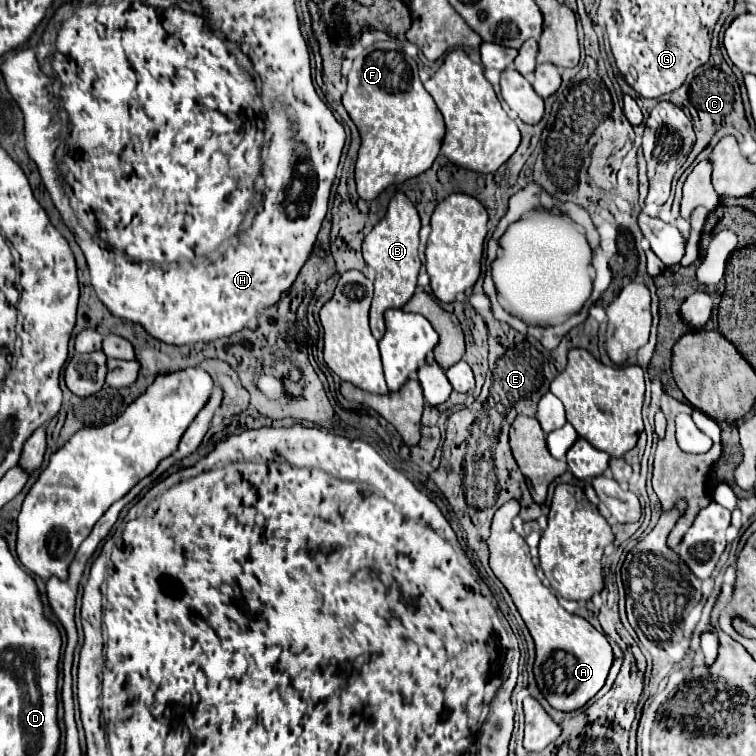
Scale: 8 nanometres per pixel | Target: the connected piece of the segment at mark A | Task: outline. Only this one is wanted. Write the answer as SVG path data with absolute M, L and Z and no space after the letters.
M508 500L506 504L502 504L496 510L496 514L492 518L492 534L488 538L490 568L492 568L494 576L504 584L508 594L512 596L522 620L526 622L526 626L528 626L528 630L534 638L534 644L536 644L534 676L536 676L538 688L542 690L544 698L550 702L552 708L562 710L562 712L572 712L572 710L582 708L604 686L608 670L612 666L612 648L610 648L610 644L608 644L608 640L602 632L598 632L584 618L576 616L576 610L579 609L577 607L586 605L585 601L562 598L550 588L550 582L544 576L544 572L542 572L542 575L538 575L538 570L532 564L532 556L530 556L530 548L528 548L526 540L512 528L512 520L518 516L518 512L520 512L520 502L518 500Z

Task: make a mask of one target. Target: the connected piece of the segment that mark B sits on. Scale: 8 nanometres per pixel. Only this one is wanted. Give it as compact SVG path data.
M398 192L388 206L386 216L372 228L372 232L364 238L362 252L366 264L376 272L374 278L374 300L370 308L370 328L372 336L380 340L386 334L384 324L384 312L390 308L402 308L416 290L416 278L422 268L422 262L418 258L418 232L420 232L420 216L414 208L414 204Z

